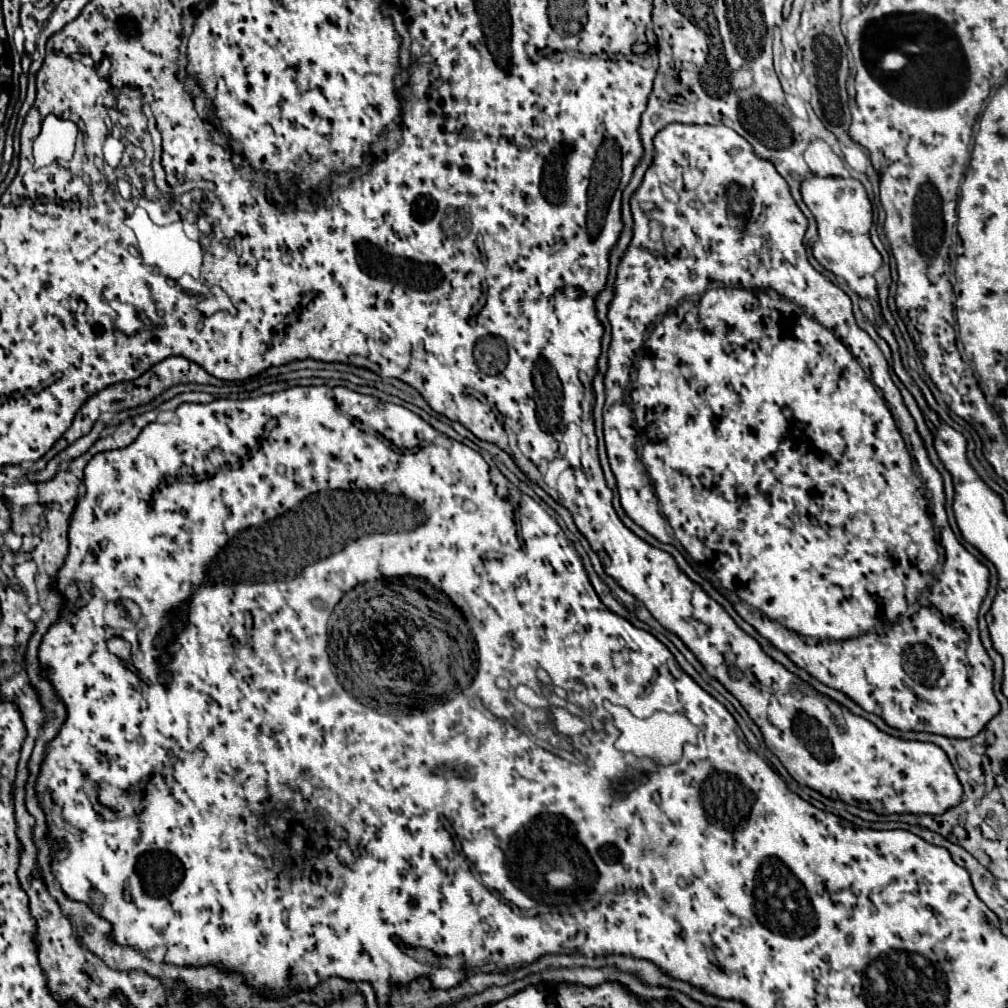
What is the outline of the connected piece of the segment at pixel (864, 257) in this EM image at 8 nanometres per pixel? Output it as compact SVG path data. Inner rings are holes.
M810 177L802 183L802 199L808 205L808 209L812 211L816 223L818 223L818 235L820 241L814 243L812 253L816 257L816 261L826 269L832 271L836 277L842 277L850 289L854 289L862 301L872 303L872 309L876 305L878 293L876 293L876 279L874 273L880 269L882 265L882 257L876 251L876 247L870 241L870 227L872 227L872 205L866 197L866 191L862 187L860 181L856 179L836 179L836 177Z

